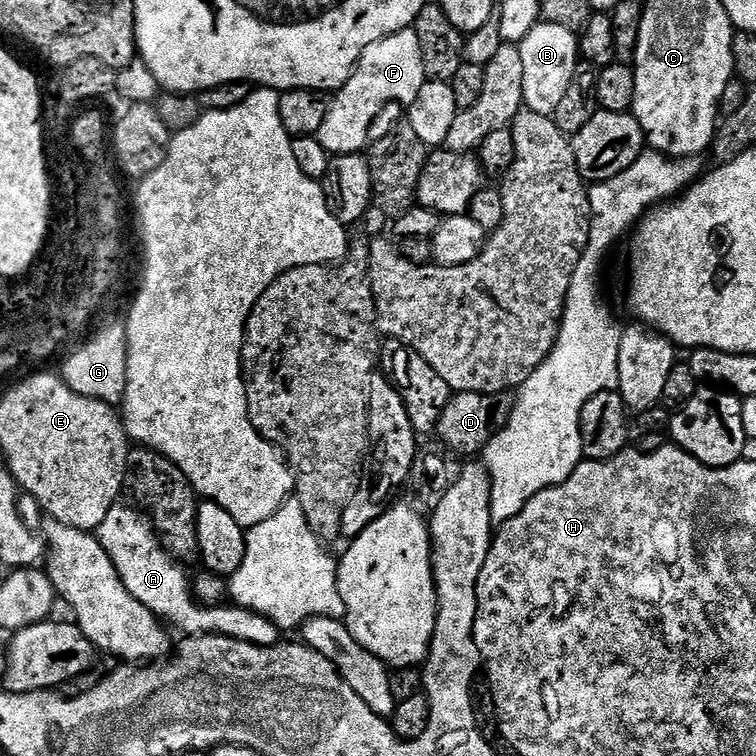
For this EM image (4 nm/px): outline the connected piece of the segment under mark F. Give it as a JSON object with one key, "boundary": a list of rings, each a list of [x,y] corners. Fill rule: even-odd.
{"boundary":[[[415,27],[403,28],[378,42],[366,46],[362,58],[356,63],[352,77],[335,93],[329,103],[326,122],[316,132],[316,140],[332,156],[363,153],[369,147],[368,131],[387,104],[412,105],[426,83],[422,46]]]}

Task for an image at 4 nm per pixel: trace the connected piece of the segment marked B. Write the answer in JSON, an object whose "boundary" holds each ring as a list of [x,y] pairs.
{"boundary":[[[539,21],[518,45],[522,54],[522,90],[525,107],[535,113],[553,115],[576,76],[580,63],[579,37],[564,26]]]}

